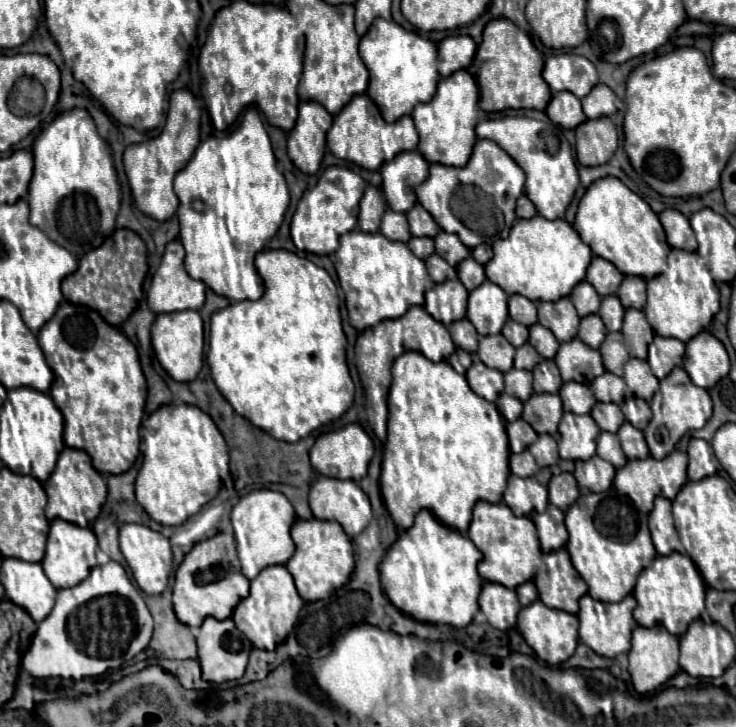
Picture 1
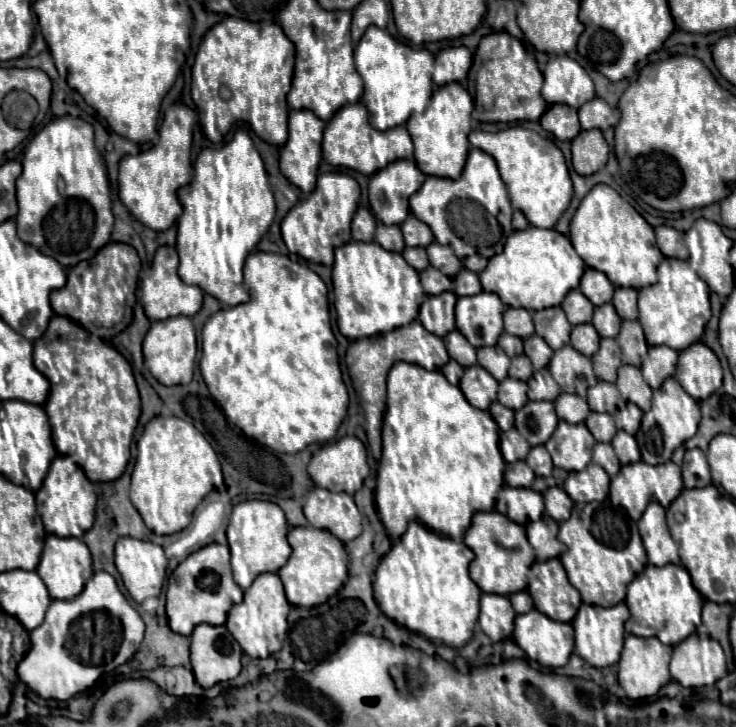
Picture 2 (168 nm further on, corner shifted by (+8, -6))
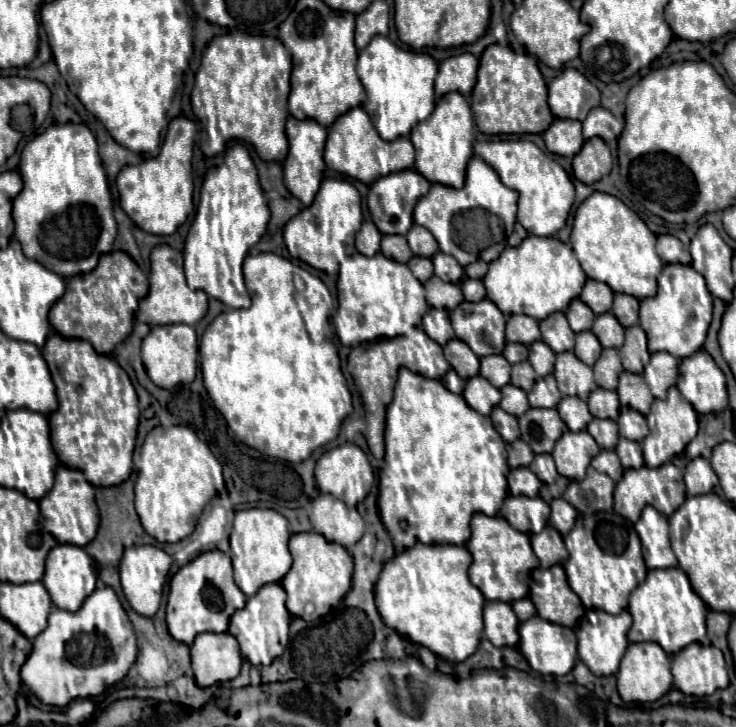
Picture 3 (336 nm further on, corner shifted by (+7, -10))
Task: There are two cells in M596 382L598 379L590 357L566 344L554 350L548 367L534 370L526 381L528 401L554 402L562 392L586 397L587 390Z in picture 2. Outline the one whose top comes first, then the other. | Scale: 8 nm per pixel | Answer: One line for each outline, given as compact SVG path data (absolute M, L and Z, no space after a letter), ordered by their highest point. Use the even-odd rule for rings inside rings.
M570 344L554 350L548 369L562 392L567 394L586 397L587 390L598 382L590 357L583 356Z
M548 367L534 370L526 383L528 385L528 401L554 402L559 394L562 394L559 384L551 377Z

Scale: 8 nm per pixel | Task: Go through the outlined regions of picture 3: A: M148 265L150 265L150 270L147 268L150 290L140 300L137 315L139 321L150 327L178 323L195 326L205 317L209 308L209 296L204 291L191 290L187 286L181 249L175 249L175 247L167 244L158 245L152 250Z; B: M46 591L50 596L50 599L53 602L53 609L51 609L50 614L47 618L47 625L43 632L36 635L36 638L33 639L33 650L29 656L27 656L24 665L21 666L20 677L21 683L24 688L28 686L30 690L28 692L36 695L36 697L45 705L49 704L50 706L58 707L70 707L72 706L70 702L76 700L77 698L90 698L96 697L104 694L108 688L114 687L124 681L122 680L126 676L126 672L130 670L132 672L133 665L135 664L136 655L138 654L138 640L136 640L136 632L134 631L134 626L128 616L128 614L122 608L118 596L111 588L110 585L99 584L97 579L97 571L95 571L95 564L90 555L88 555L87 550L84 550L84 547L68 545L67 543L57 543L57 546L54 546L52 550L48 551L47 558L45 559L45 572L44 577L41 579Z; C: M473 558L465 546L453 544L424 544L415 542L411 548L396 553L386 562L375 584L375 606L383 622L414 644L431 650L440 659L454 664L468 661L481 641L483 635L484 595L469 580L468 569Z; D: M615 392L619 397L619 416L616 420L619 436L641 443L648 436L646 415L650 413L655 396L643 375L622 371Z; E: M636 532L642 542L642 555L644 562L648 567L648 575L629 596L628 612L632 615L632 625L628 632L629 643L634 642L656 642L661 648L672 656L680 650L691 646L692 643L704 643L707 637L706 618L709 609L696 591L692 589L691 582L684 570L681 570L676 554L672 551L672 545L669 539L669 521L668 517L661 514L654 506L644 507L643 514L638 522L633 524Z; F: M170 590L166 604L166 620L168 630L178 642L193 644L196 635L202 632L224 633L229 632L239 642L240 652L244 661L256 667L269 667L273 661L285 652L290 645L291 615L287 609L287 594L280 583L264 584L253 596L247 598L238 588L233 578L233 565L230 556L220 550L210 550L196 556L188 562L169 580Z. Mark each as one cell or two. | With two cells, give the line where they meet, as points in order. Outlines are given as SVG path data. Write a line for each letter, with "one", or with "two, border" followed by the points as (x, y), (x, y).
A: one
B: two, border (98, 583), (76, 610), (53, 607)
C: one
D: two, border (622, 406), (628, 405), (637, 409), (645, 417)
E: two, border (678, 567), (663, 568), (649, 569)
F: two, border (247, 598), (244, 604), (229, 618), (228, 630)

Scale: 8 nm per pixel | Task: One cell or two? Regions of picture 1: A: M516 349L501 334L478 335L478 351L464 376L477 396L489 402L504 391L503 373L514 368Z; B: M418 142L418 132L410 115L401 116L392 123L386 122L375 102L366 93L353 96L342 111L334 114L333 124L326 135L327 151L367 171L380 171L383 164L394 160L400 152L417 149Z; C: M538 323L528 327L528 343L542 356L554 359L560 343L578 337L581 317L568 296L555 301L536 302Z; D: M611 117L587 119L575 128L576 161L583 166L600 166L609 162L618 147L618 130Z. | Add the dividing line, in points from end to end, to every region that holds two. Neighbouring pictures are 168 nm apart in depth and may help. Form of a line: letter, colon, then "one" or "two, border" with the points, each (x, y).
A: two, border (475, 358), (479, 358), (486, 365), (494, 367), (502, 373)
B: one
C: two, border (538, 323), (546, 327), (560, 342)
D: one

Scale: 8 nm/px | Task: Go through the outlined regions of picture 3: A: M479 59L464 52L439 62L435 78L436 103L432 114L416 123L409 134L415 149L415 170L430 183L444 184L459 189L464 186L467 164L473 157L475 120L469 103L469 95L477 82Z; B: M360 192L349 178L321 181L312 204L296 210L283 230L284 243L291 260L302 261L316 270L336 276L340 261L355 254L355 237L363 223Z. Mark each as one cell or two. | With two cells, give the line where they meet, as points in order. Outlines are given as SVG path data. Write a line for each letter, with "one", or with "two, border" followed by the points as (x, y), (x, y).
A: two, border (436, 98), (451, 91), (459, 91), (467, 98)
B: one

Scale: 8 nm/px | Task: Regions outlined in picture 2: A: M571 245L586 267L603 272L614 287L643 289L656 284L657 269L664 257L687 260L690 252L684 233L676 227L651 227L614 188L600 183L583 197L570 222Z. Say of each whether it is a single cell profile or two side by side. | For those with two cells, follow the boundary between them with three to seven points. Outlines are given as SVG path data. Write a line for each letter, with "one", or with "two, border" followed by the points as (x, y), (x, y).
A: two, border (654, 227), (656, 245), (664, 256)

